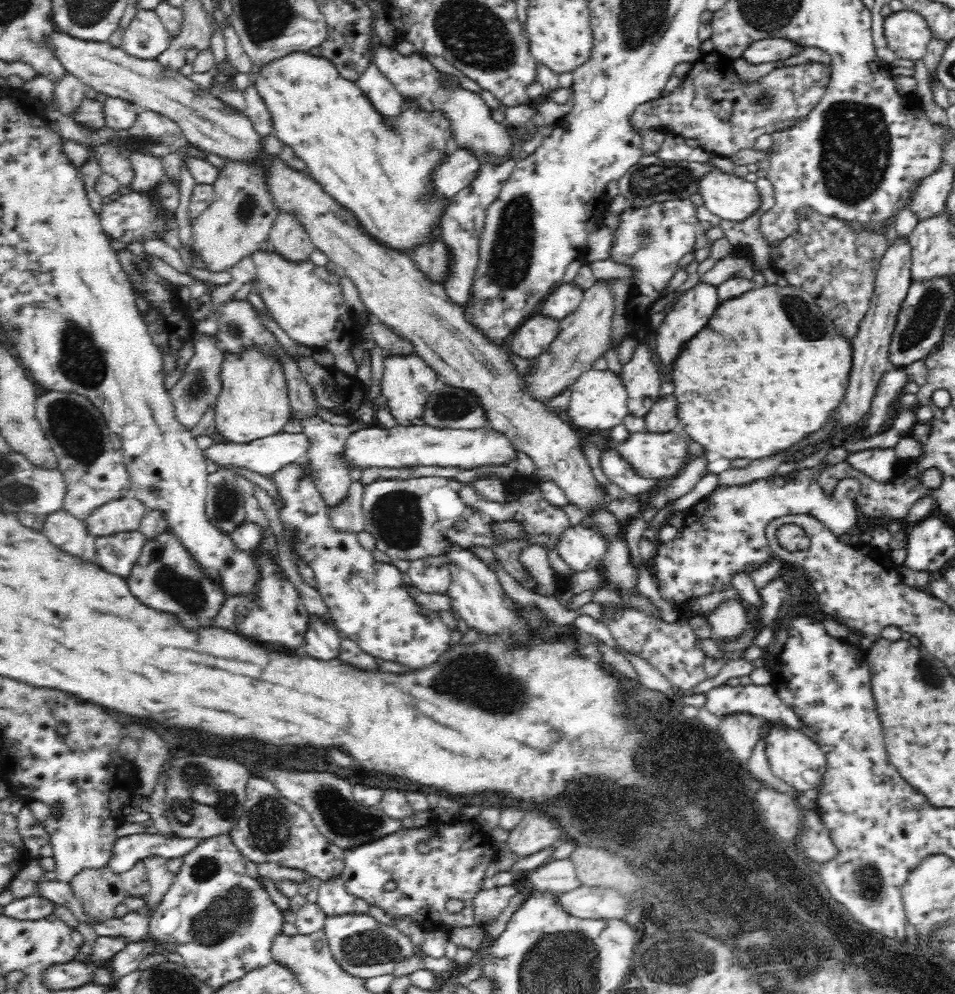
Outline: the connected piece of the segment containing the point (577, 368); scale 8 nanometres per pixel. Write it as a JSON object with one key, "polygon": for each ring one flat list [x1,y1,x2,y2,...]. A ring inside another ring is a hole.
{"polygon":[[599,280,591,288,585,290,579,307,560,321,558,336,552,341,550,350,534,359,535,369,531,375,523,376,528,382,529,390,542,401,547,402,560,394,566,386,576,382,579,374,592,368,592,364,609,350,612,332,612,316,614,316,614,294,608,288,608,281]]}

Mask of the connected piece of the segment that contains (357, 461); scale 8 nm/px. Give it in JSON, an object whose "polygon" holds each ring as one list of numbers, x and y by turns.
{"polygon":[[426,424,400,426,383,429,367,426,352,433,343,450,350,469,412,468,415,466,460,466,470,470,478,466,504,466,516,462,516,447,500,430,490,426,454,429,428,426]]}

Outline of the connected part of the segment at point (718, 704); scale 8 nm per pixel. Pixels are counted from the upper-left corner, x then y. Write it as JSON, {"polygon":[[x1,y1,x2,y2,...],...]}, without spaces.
{"polygon":[[746,680,744,684,739,686,728,686,725,684,712,688,705,695,707,700,704,708,719,718,731,714,748,713,761,718,767,725,776,725,776,722,784,722,792,729,801,729,803,727,798,715,784,704,784,701,778,696,776,689,772,685,756,685]]}

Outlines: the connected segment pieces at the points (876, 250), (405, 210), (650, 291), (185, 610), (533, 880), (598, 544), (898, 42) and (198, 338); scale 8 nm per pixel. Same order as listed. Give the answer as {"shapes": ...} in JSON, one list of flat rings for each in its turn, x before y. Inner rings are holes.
{"shapes":[[[805,210,805,216,801,218,797,232,788,240,781,242,778,258,770,259,779,263,778,274,781,274,793,287,811,294,817,305,821,306,822,310,834,320,838,332,851,340,858,330,860,320,868,310,877,272,888,246,887,237,882,236,882,233,850,232,846,224,842,224,842,221,836,218,823,217,812,213,811,210]],[[295,52,261,67,255,87,272,116,272,134,294,150,306,165,305,172,358,221,367,236,406,254,417,254,418,249,429,248,437,240,446,210,454,200,437,194,434,179,434,170,456,148,457,132,446,112,426,111,418,99,403,98,398,115,382,115,356,82,340,76,328,59,308,52]],[[692,198,684,200,666,200,666,202,654,202,646,208,635,208,624,211,618,218,622,219,620,229,613,231,613,240,611,249,609,250,609,259,624,265,631,265,634,269,634,280,629,279,632,293,640,295,636,306,638,314,644,314,644,308,651,306,652,300,658,298,660,290,664,290,670,282,670,278,676,274,679,269,678,263,680,259,688,252,694,251,694,241,696,234,699,233,701,227,700,221,696,217,696,210,698,208,698,199]],[[171,529,147,539,128,578,130,590,140,602,146,602,146,606,154,606,156,610,170,610,170,614,178,614,186,626,206,626,206,622,212,622,228,597,226,588,206,575,202,564,190,555,181,538]],[[570,859,548,860,535,868,527,878,534,891,548,892,554,898,580,885,575,876,574,863]],[[580,526,566,527,556,547,560,557,570,566,572,572,599,570,605,555,609,552,609,540,596,529]],[[914,11,892,12,883,21,883,33,887,46,898,58,918,61,927,51,927,44,933,39,926,19]],[[194,332,192,338,195,339,196,343,196,348,194,348,196,356,191,358,183,377,169,390,170,396,173,398,177,419,190,429,198,423,208,408,215,406,216,398,222,388,218,372,219,367,222,366,224,354,214,336]]]}

